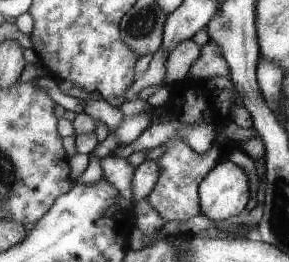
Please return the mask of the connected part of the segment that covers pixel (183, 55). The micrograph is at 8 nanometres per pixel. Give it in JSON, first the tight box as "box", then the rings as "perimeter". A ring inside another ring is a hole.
{"box":[138,39,200,101],"perimeter":[[[192,39],[183,40],[183,42],[177,45],[175,49],[172,49],[165,58],[165,74],[160,84],[143,88],[138,98],[146,101],[147,97],[164,85],[171,85],[174,84],[174,82],[188,79],[188,70],[190,70],[190,66],[196,62],[199,54],[200,47]]]}

